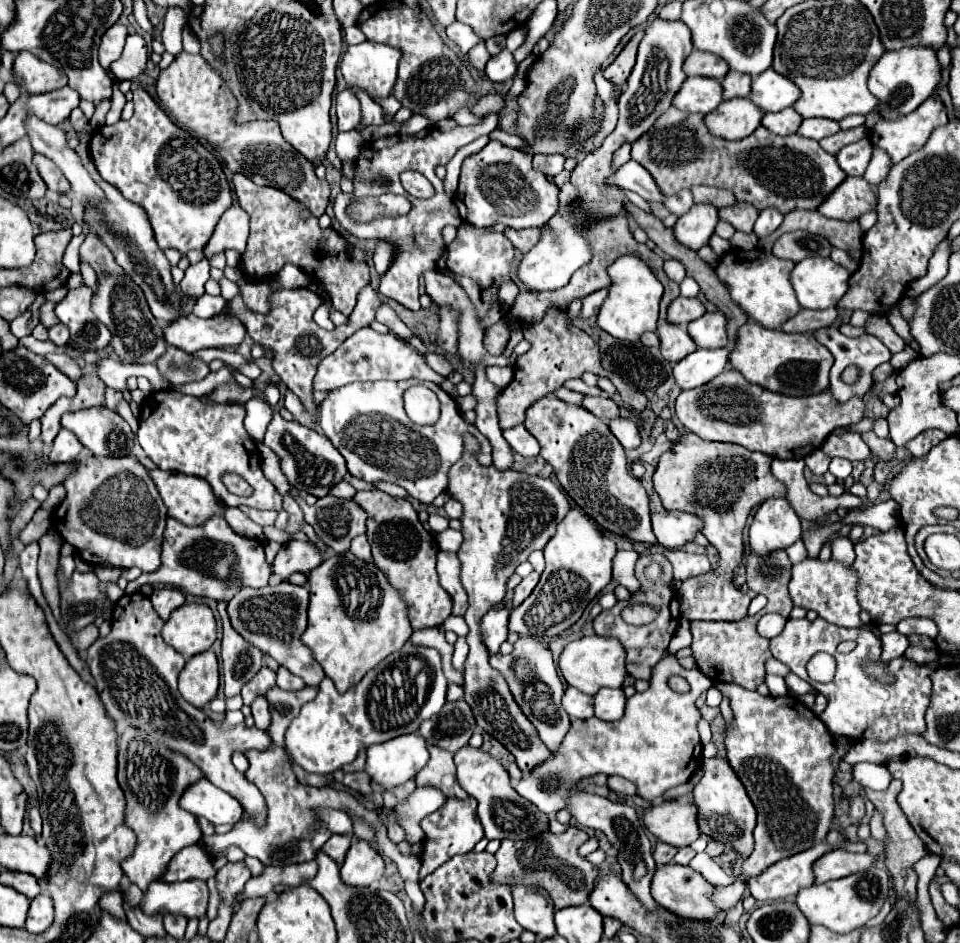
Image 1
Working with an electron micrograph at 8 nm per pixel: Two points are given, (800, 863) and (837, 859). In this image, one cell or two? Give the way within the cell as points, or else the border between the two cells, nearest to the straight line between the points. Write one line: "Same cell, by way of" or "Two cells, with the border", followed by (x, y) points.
Two cells, with the border (815, 883), (813, 866), (827, 852), (836, 849), (843, 849), (852, 853), (863, 853), (866, 851)

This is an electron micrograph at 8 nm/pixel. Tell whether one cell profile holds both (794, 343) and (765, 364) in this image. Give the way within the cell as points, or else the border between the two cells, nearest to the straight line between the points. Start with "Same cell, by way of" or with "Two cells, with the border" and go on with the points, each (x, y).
Same cell, by way of (777, 352)

